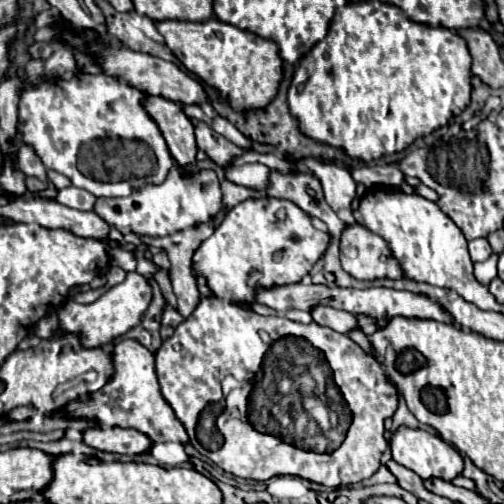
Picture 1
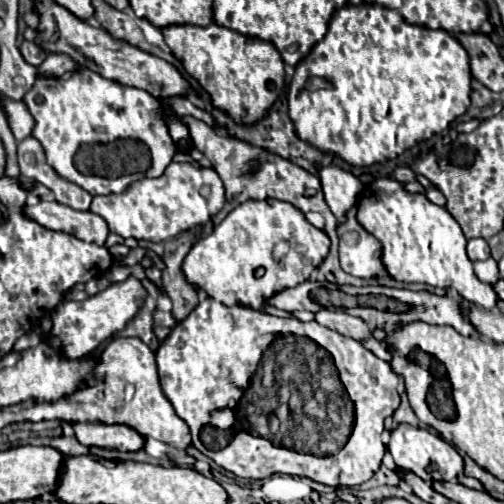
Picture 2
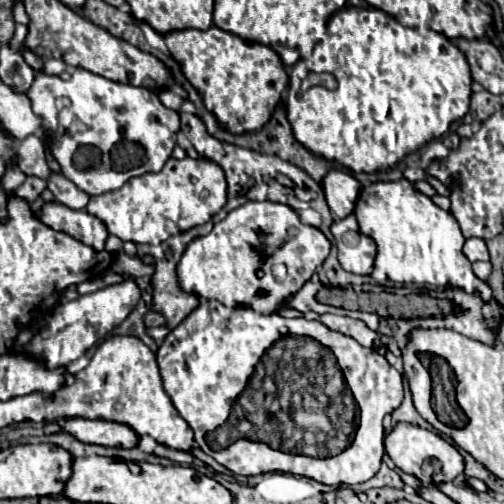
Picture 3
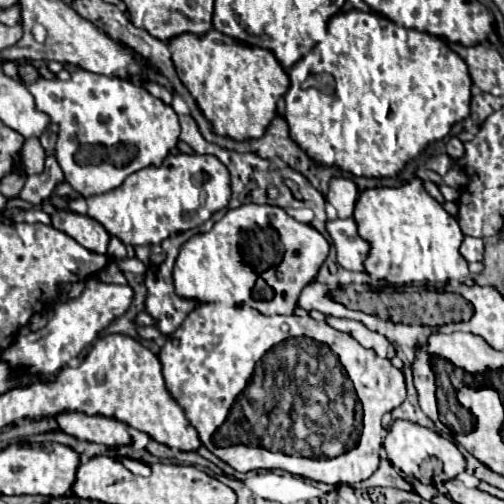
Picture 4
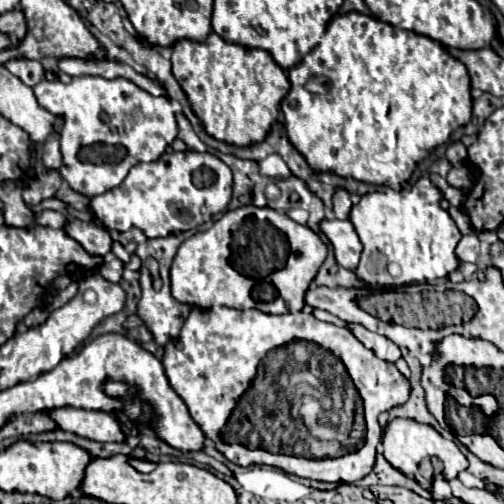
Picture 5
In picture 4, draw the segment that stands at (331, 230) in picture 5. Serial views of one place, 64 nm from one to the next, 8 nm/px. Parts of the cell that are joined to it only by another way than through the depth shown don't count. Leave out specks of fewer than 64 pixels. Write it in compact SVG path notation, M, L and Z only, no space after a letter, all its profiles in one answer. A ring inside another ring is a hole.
M352 218L326 222L326 230L334 242L338 264L346 270L364 272L364 258L368 254L368 242L364 242L356 232L356 222Z

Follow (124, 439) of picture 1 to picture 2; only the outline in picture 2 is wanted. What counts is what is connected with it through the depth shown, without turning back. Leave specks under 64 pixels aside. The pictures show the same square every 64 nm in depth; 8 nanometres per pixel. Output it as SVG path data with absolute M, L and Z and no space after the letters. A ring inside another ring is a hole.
M74 422L74 436L78 442L86 446L100 446L110 450L134 452L144 446L144 438L130 426L122 424L88 424L88 422Z

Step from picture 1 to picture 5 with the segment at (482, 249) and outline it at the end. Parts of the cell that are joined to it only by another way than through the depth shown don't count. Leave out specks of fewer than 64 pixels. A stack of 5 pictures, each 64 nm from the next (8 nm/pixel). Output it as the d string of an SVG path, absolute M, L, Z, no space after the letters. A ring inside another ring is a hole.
M470 232L462 236L462 240L456 246L456 258L460 262L476 262L480 250L480 240L476 238L476 232Z

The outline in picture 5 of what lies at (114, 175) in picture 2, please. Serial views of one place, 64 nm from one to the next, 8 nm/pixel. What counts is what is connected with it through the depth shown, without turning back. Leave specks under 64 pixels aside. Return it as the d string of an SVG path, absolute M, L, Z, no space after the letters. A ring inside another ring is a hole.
M76 76L70 84L62 84L60 80L42 80L34 86L34 94L40 106L64 120L60 132L60 146L64 156L64 164L60 168L62 178L70 184L72 190L90 198L118 186L126 178L128 170L138 162L158 160L178 134L170 100L166 96L156 98L126 78L104 80L100 76Z

